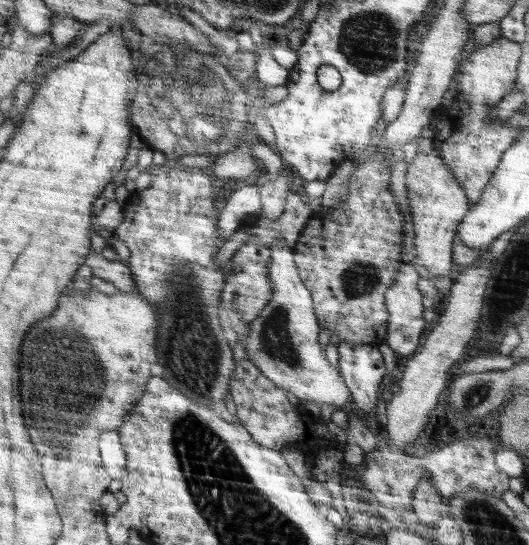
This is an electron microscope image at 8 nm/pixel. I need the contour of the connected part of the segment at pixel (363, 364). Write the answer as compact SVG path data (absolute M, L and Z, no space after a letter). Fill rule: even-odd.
M350 341L337 345L339 351L340 373L351 389L353 400L358 409L370 419L376 419L377 392L386 367L378 347Z

